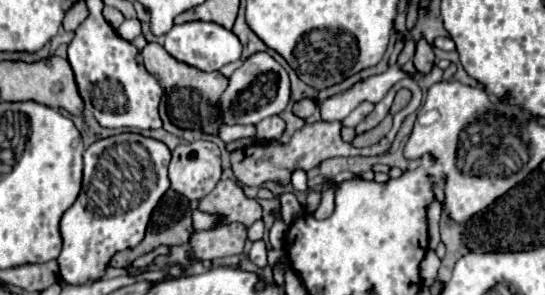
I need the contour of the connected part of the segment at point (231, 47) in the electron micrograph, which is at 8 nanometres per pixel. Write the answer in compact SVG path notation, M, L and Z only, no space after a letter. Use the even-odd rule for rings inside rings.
M190 21L190 23L174 25L172 31L166 35L164 49L174 59L178 59L186 65L192 65L200 71L218 71L226 63L232 63L232 61L240 59L240 53L242 53L242 45L232 31L224 29L222 25L206 23L206 21Z

